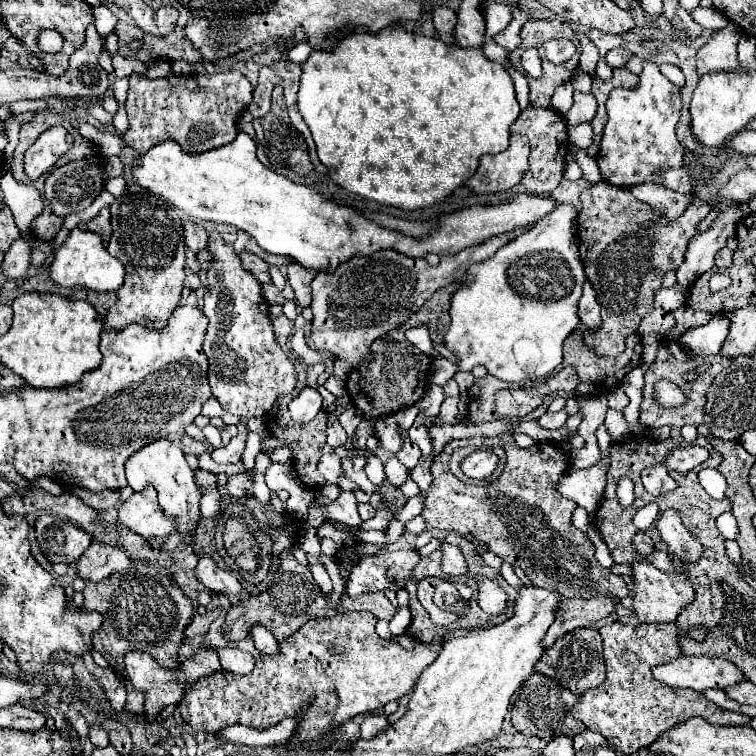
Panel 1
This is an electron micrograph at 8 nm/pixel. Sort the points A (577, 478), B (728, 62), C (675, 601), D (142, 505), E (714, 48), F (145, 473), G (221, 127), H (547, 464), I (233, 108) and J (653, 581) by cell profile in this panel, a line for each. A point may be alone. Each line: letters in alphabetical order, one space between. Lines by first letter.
A
B E
C J
D
F
G I
H

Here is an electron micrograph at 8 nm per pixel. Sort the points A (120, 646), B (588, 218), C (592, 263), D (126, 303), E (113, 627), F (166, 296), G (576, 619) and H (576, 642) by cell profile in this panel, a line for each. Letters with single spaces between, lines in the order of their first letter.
A E
B C
D F
G
H

